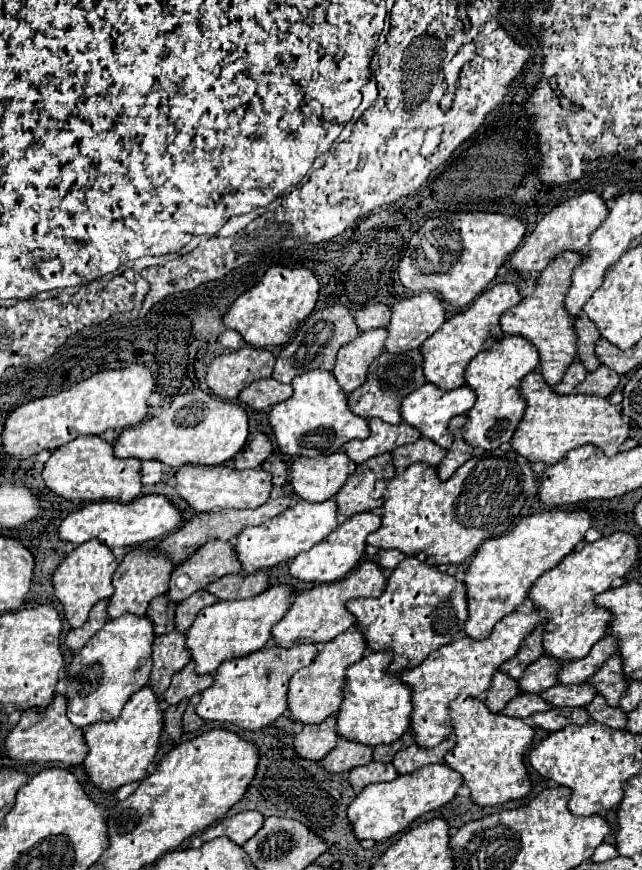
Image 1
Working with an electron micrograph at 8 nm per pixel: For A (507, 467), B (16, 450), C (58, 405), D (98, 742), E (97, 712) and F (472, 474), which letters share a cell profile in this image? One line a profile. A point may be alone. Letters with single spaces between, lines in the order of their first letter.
A F
B C
D
E

